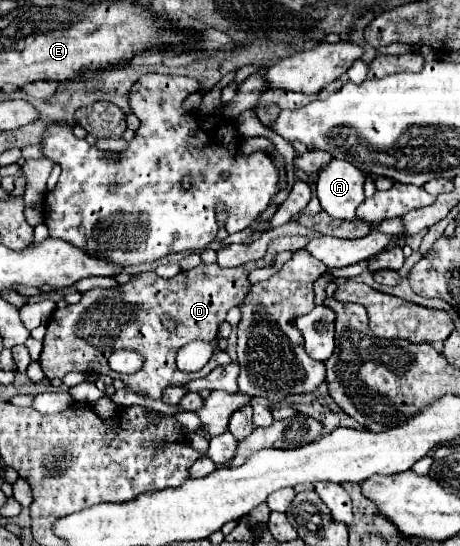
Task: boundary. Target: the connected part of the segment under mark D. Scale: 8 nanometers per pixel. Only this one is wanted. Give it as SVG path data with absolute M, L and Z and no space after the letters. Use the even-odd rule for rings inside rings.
M277 237L269 243L267 255L259 261L249 261L235 269L221 269L217 263L205 265L191 271L181 271L171 279L161 279L155 273L141 273L133 281L119 285L115 289L91 289L85 291L81 301L75 305L67 305L65 309L55 309L43 339L43 351L39 357L39 365L47 379L65 377L71 371L79 371L85 375L101 373L111 375L115 379L123 379L127 389L147 395L151 399L161 399L161 393L169 385L185 385L193 379L207 375L211 369L219 365L229 365L231 357L227 351L215 349L209 363L197 373L181 373L175 365L177 351L195 341L203 339L209 343L217 341L217 329L225 321L227 311L235 305L241 305L245 295L249 293L247 275L253 269L265 267L275 261L277 251L299 251L309 241L305 237ZM171 315L177 321L177 331L169 333L159 317ZM119 349L135 349L145 357L145 365L141 371L133 375L113 373L107 359L113 351Z

